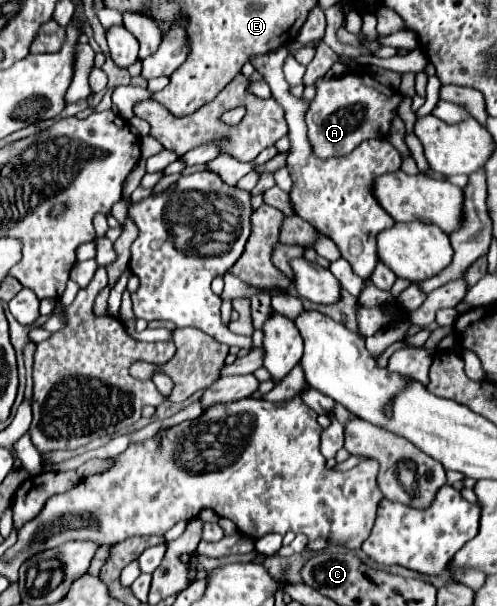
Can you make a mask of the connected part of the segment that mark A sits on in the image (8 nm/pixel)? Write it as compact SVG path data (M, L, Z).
M348 73L332 79L318 77L314 87L316 95L304 117L308 125L308 141L312 145L312 153L320 159L348 155L362 141L386 137L390 123L396 115L398 103L402 99L398 91L380 85L370 73Z

